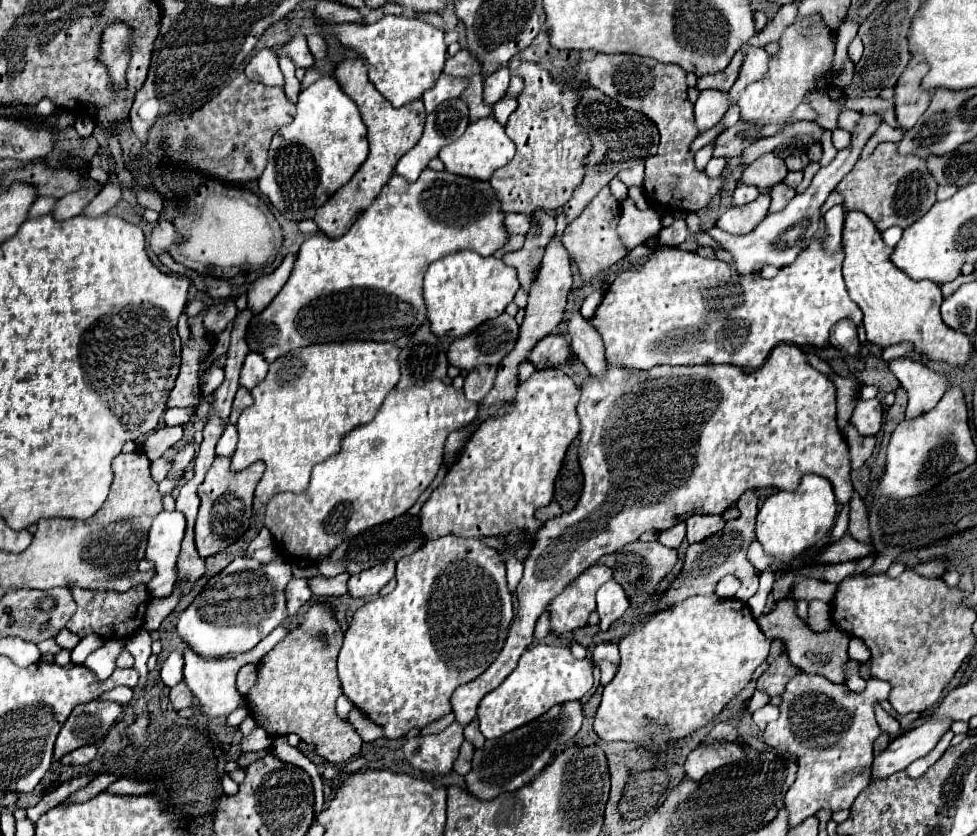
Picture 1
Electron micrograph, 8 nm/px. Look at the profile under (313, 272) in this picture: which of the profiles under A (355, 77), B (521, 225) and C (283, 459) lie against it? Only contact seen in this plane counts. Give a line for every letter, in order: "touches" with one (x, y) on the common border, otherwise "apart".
A: touches (358, 216)
B: touches (503, 225)
C: touches (331, 342)

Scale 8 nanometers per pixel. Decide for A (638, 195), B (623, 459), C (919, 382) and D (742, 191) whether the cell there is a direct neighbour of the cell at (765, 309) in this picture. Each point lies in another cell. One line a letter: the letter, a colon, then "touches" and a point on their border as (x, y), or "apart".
A: apart
B: touches (705, 363)
C: apart
D: apart

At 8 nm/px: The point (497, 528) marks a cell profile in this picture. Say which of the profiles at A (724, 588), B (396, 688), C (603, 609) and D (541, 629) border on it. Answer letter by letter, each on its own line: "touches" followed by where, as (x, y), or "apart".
A: apart
B: touches (455, 534)
C: apart
D: apart

